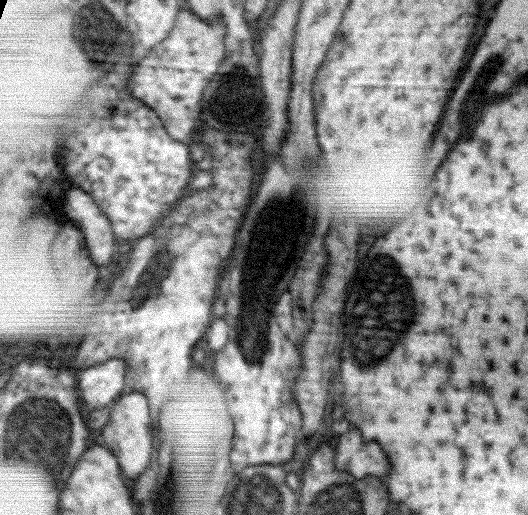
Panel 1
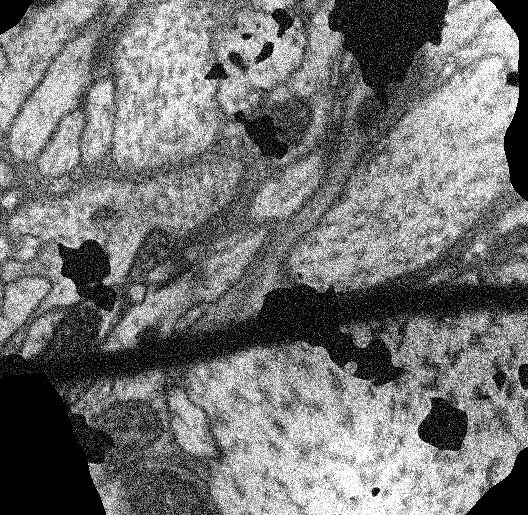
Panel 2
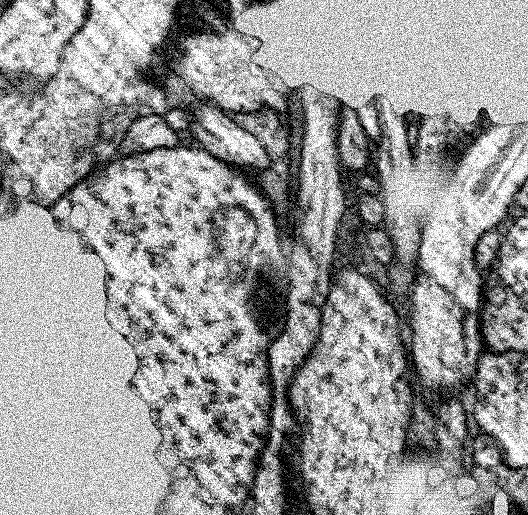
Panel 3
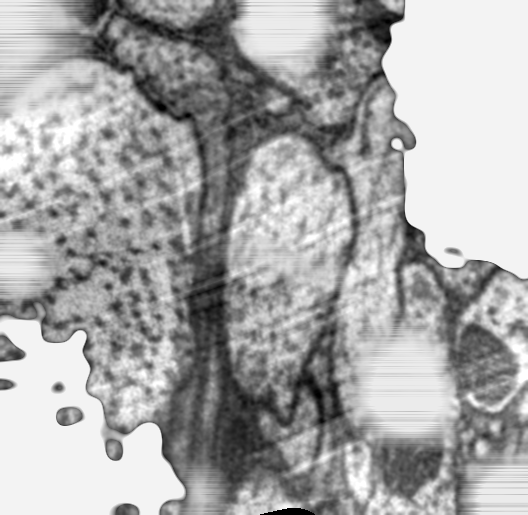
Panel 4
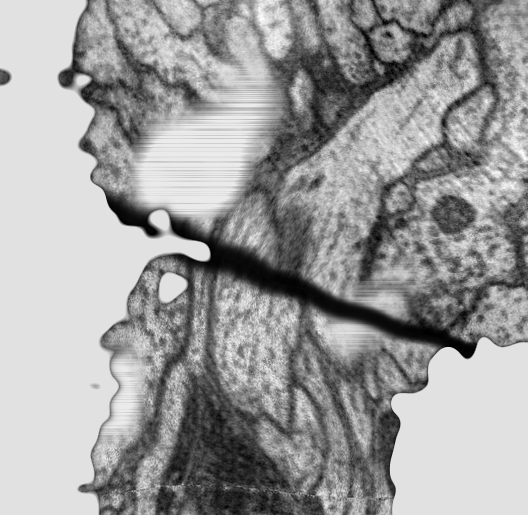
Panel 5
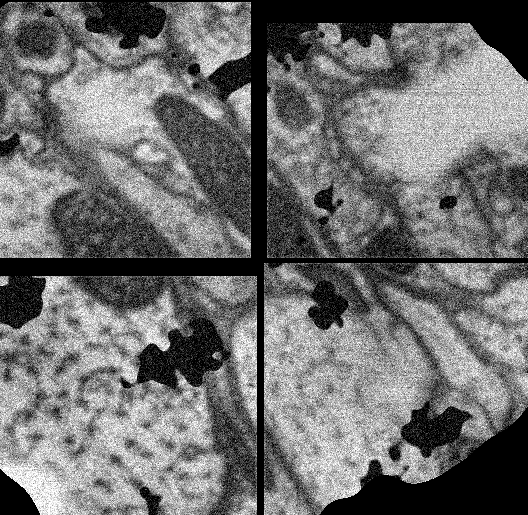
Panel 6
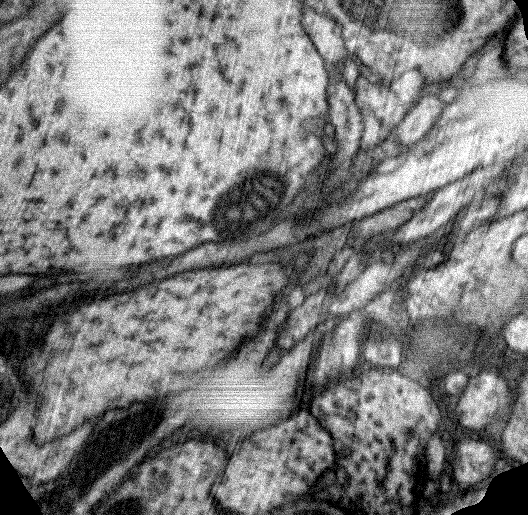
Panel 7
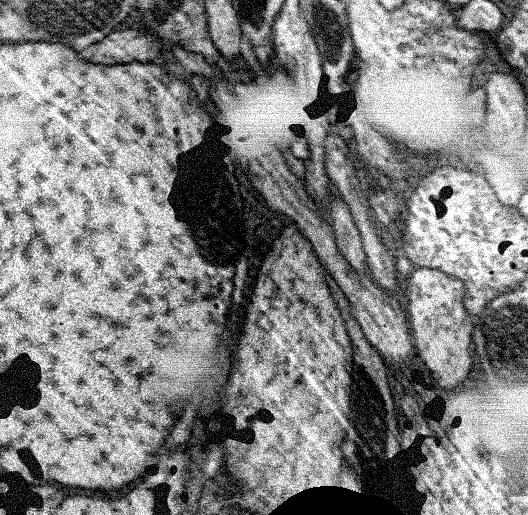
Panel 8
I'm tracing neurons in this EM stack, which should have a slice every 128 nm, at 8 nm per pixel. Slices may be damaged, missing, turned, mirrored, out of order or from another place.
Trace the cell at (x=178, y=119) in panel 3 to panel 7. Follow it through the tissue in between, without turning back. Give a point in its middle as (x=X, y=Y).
(x=351, y=73)

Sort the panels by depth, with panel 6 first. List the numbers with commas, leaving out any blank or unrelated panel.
6, 1, 2, 8, 7, 3, 5, 4

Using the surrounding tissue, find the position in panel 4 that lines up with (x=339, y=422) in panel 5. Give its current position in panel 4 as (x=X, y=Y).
(x=332, y=433)

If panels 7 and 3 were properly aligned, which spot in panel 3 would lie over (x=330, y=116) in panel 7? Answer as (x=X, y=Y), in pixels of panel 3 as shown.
(x=234, y=170)

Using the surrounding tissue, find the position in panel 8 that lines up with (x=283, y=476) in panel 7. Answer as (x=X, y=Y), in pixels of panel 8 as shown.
(x=449, y=321)

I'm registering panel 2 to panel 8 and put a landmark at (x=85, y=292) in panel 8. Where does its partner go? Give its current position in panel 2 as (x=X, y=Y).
(x=424, y=333)

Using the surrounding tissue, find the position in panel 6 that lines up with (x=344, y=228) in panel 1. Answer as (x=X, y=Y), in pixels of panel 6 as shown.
(x=212, y=251)

